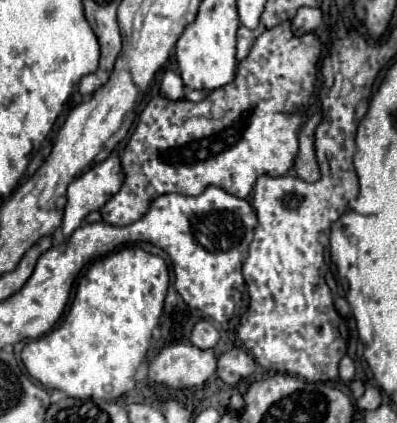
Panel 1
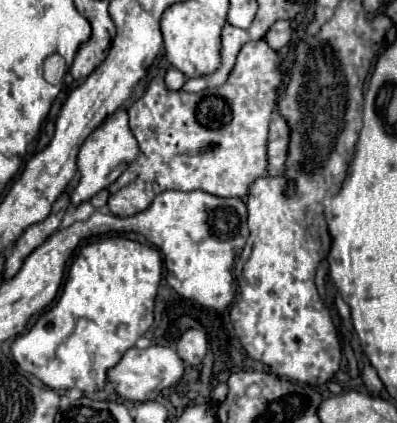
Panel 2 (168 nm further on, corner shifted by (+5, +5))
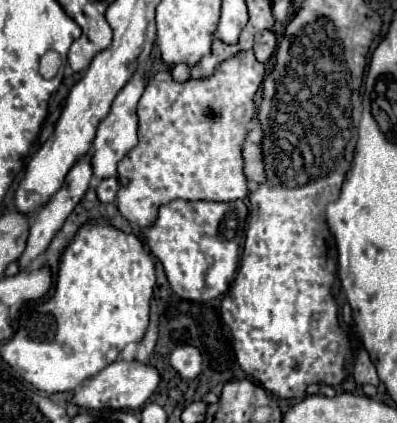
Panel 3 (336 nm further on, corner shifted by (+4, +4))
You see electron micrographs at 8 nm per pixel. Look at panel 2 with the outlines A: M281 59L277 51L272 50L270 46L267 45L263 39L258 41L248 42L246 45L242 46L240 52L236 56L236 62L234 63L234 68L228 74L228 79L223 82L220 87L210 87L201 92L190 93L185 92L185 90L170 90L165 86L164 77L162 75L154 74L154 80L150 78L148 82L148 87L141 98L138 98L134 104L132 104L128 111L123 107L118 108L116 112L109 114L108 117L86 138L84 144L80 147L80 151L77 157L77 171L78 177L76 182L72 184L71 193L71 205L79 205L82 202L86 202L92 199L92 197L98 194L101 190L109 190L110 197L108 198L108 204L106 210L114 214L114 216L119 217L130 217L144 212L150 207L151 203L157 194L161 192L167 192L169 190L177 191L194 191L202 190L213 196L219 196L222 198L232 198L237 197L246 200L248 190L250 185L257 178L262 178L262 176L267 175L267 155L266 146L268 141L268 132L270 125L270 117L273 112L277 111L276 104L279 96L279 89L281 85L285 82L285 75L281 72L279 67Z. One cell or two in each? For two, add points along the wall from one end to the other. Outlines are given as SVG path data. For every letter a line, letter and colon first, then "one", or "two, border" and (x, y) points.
A: two, border (128, 111), (129, 129), (137, 144), (137, 154), (106, 188)

